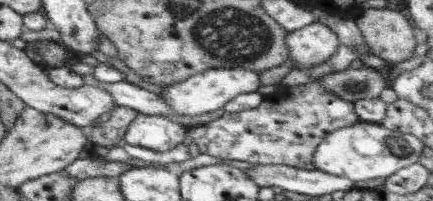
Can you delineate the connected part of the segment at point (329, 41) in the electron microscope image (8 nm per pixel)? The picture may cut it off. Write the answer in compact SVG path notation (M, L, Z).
M314 22L306 25L298 30L286 32L286 46L288 46L289 60L294 62L294 69L304 70L304 68L323 68L323 65L328 65L327 61L335 57L339 48L340 41L338 37L328 26L324 26L322 22Z

